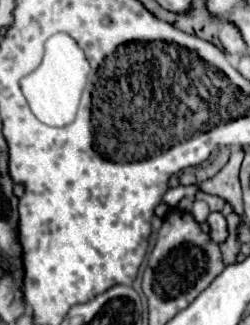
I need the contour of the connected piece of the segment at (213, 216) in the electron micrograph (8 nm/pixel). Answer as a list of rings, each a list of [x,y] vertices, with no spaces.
[[[211,212],[209,218],[207,218],[207,222],[209,222],[209,226],[211,226],[211,238],[213,238],[215,242],[223,242],[225,236],[227,236],[227,224],[225,224],[223,214]]]

